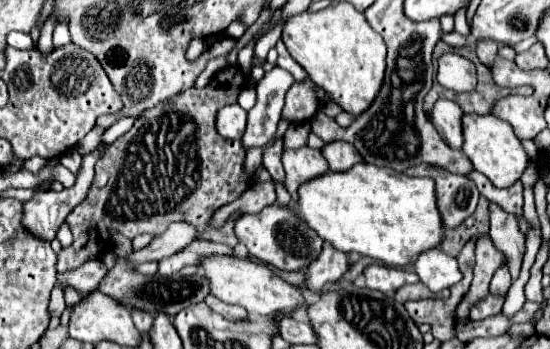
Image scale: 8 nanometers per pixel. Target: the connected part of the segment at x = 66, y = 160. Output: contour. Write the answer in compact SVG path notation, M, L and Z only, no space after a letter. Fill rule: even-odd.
M70 149L68 153L64 153L64 155L60 157L60 163L62 163L66 169L70 169L72 173L78 173L78 171L80 171L80 165L82 165L82 157L80 157L80 153L78 153L76 149Z

